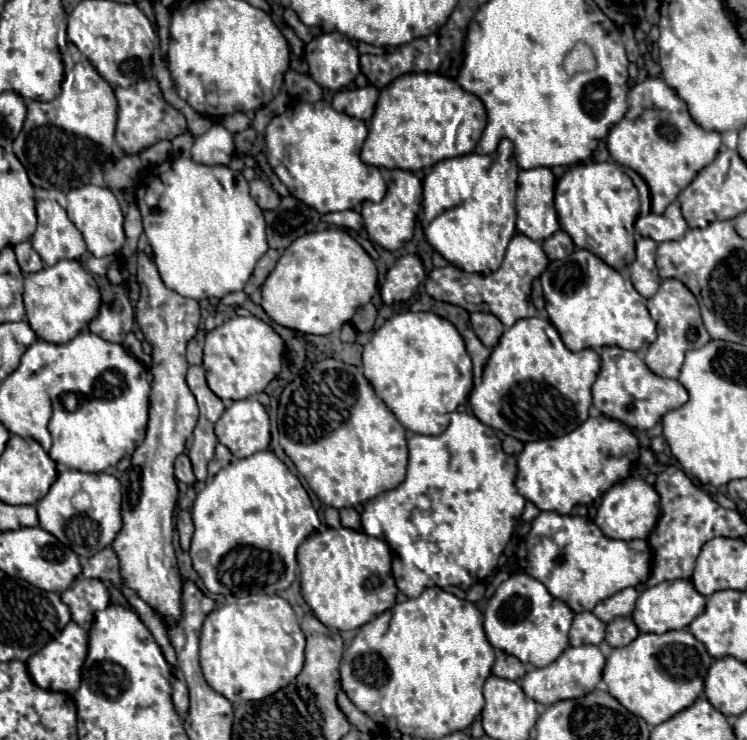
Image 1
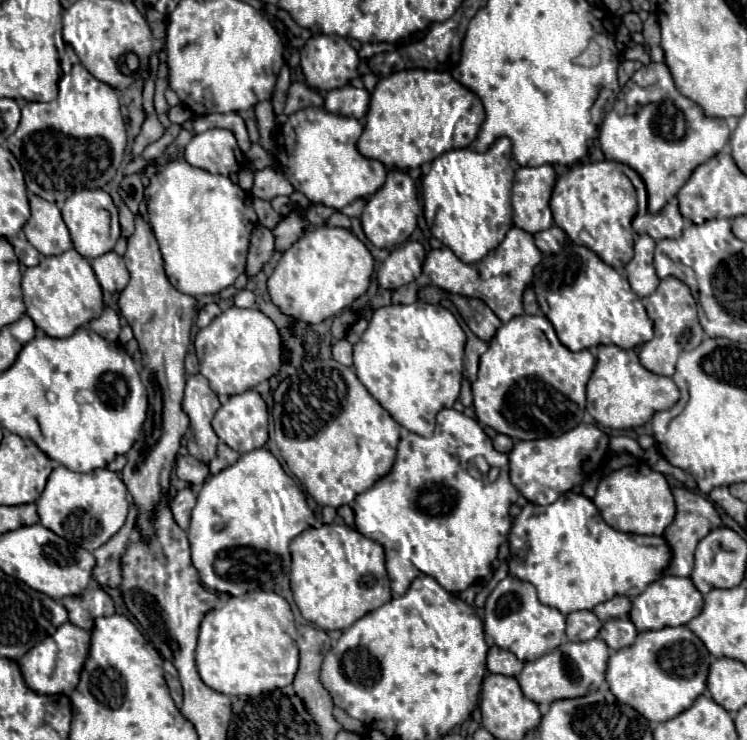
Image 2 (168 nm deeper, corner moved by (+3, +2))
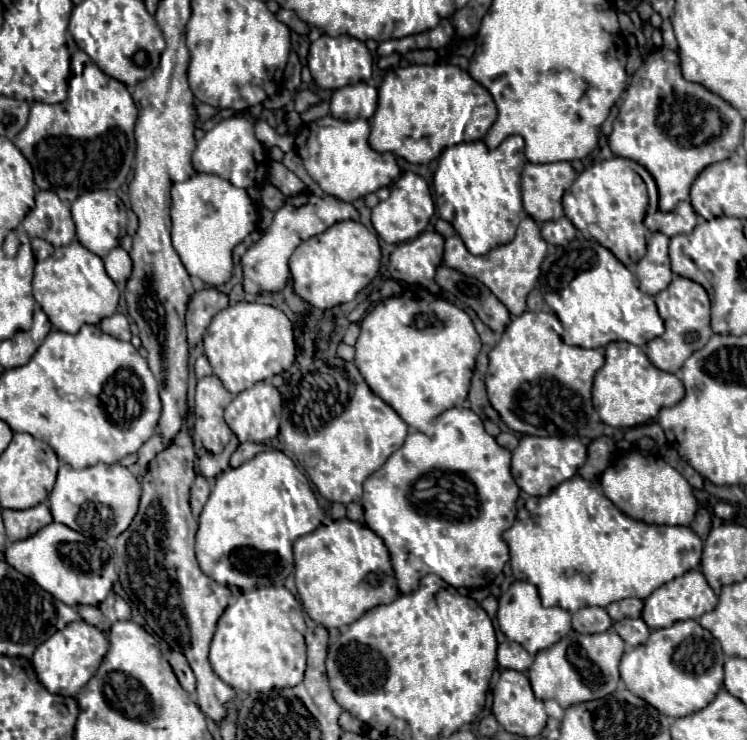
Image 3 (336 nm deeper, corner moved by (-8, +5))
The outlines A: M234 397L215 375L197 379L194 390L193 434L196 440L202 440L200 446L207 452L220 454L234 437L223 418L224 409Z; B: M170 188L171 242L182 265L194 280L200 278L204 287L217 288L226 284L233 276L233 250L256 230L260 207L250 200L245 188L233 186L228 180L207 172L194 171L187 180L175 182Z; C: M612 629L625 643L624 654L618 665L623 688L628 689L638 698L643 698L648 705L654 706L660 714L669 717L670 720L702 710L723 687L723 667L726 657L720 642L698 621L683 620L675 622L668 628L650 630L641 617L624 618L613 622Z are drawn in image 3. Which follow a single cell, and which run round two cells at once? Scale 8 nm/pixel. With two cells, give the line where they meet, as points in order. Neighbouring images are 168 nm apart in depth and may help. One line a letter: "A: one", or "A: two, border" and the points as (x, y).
A: one
B: one
C: two, border (650, 630), (647, 639), (643, 643), (631, 645), (624, 642)

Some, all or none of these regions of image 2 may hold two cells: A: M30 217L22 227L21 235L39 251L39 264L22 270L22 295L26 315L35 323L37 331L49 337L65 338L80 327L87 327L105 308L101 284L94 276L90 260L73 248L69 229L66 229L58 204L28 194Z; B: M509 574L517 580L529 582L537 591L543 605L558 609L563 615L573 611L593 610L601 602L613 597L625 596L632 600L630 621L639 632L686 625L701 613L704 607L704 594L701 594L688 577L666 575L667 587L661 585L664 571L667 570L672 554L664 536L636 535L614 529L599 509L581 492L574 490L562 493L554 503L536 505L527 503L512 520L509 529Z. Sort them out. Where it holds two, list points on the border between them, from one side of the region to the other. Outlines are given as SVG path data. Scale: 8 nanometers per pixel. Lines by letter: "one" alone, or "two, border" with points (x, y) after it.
A: two, border (72, 248), (59, 254), (43, 255), (41, 257)
B: two, border (660, 580), (655, 579), (632, 600)

